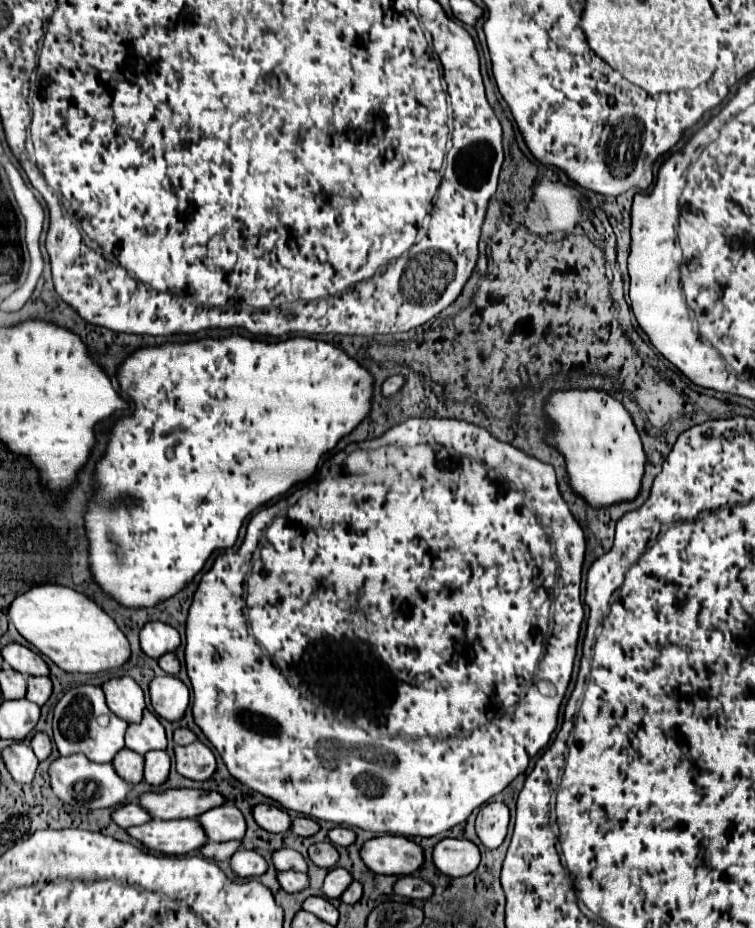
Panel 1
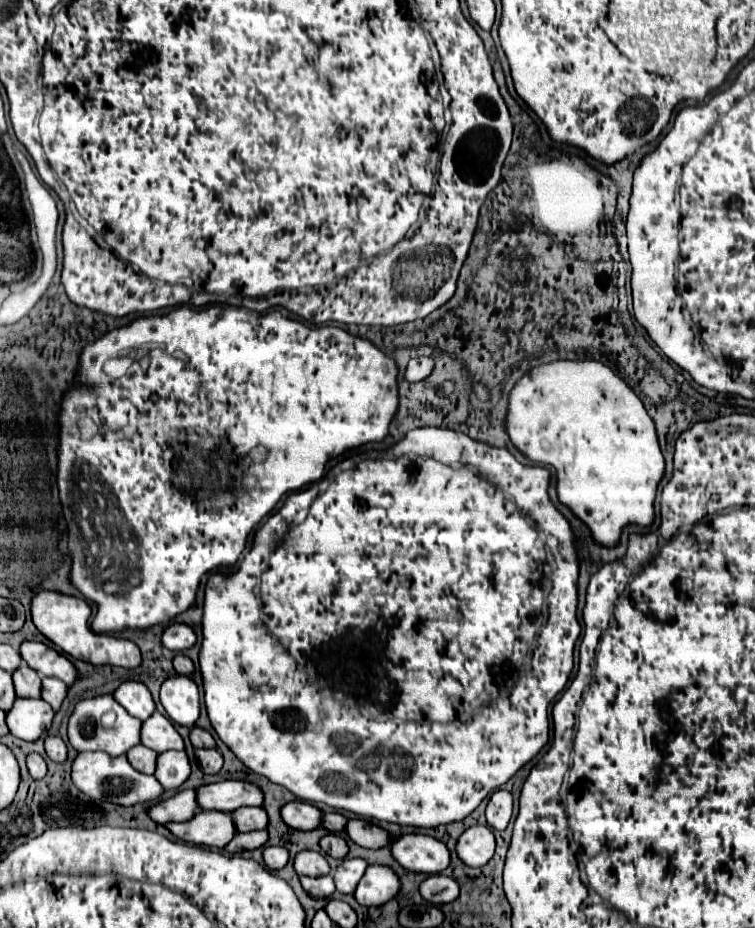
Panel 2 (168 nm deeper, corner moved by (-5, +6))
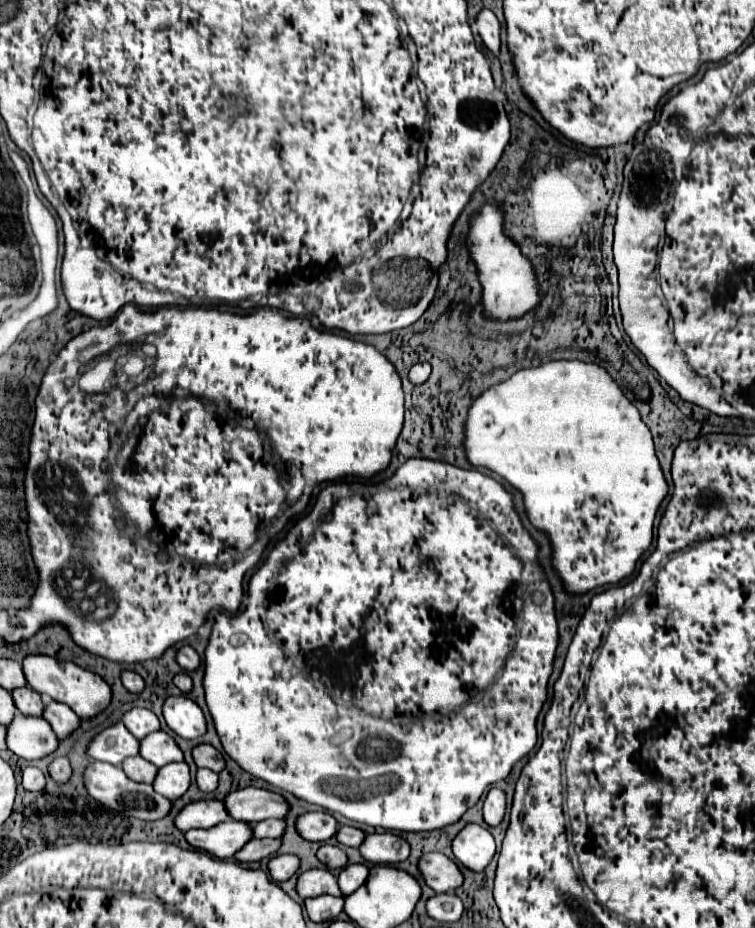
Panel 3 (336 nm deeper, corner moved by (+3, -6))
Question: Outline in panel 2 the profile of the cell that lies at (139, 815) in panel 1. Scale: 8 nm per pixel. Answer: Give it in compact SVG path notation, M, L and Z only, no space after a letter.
M181 790L173 798L151 806L149 816L159 824L185 822L185 820L191 820L199 810L201 808L197 804L197 792L195 790Z

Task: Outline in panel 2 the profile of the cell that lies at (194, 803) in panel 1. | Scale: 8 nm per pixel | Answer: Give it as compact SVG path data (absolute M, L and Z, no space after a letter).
M225 780L197 788L199 806L203 810L235 812L243 806L263 806L263 790L251 782Z

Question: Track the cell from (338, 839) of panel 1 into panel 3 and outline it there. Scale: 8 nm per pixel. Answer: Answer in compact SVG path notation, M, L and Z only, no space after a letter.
M375 832L363 838L359 852L371 864L395 864L409 856L409 844L397 834Z

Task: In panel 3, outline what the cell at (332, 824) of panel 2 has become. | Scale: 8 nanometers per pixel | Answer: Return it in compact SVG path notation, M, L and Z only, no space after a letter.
M339 826L337 834L335 834L335 840L343 846L351 846L351 848L357 848L363 840L365 832L361 832L359 828L353 828L353 826Z

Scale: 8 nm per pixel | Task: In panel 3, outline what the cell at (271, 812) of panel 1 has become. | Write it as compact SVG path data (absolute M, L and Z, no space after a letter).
M329 812L301 814L295 822L297 834L309 842L325 842L335 836L337 822Z

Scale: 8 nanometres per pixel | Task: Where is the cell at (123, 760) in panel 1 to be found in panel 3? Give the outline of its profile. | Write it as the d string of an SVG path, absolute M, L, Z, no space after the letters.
M133 756L127 758L123 762L123 772L133 780L133 782L143 782L143 784L151 784L157 776L157 766L153 766L151 762L147 762L141 756Z

